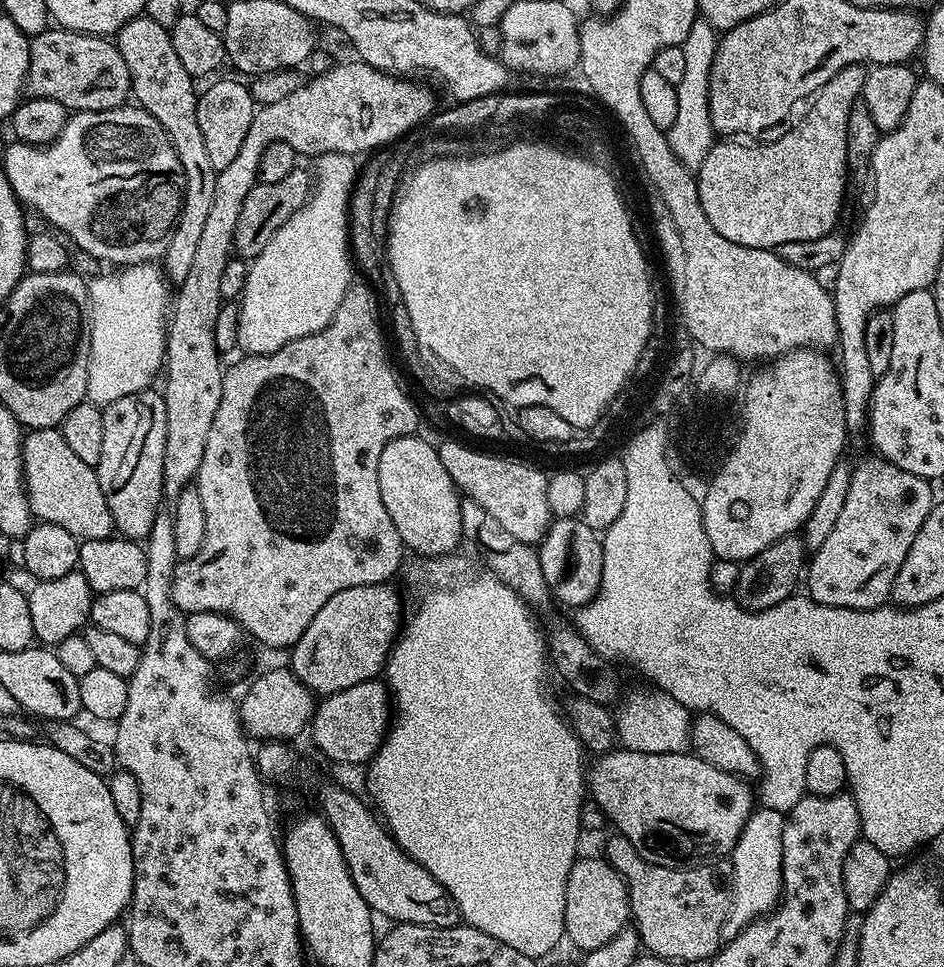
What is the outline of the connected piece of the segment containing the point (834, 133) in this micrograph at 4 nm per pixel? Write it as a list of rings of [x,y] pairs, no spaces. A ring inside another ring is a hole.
[[[851,64],[834,74],[834,78],[830,78],[830,82],[826,82],[826,86],[811,97],[808,113],[789,132],[782,133],[769,144],[747,148],[744,142],[713,143],[710,154],[706,154],[706,162],[702,162],[695,178],[702,210],[706,210],[710,226],[714,226],[722,238],[747,248],[777,250],[784,243],[822,238],[837,227],[835,224],[839,222],[840,211],[844,208],[844,191],[850,178],[846,128],[851,108],[861,99],[866,76],[867,71],[858,64]]]

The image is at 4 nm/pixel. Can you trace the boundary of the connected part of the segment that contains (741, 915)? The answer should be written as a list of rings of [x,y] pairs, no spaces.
[[[746,826],[732,847],[730,861],[730,891],[732,905],[728,920],[722,922],[721,941],[727,942],[736,937],[747,924],[767,916],[780,903],[780,893],[784,890],[782,882],[782,838],[779,834],[768,836],[764,828]]]

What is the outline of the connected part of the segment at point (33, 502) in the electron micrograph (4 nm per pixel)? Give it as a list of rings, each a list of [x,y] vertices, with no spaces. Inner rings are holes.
[[[37,428],[24,436],[24,488],[37,521],[62,526],[79,541],[107,540],[113,535],[110,506],[106,506],[95,467],[70,450],[59,428]]]

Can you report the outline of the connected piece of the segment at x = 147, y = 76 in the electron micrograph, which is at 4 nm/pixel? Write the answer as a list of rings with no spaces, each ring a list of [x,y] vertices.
[[[147,14],[135,16],[133,20],[126,22],[126,26],[122,26],[120,31],[115,33],[114,43],[128,67],[132,79],[131,95],[134,100],[136,96],[135,103],[154,118],[158,118],[158,122],[162,122],[176,148],[178,162],[182,162],[184,199],[180,201],[180,215],[176,217],[176,225],[172,227],[168,248],[162,257],[167,275],[171,279],[173,276],[176,282],[182,282],[186,274],[190,274],[194,253],[198,251],[202,229],[210,206],[214,202],[214,182],[217,174],[214,166],[210,166],[210,157],[206,154],[206,142],[202,142],[202,130],[198,130],[196,113],[198,88],[192,85],[195,84],[194,77],[186,72],[177,51],[174,50],[171,31],[152,21]]]

